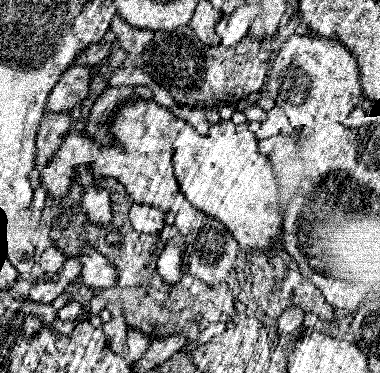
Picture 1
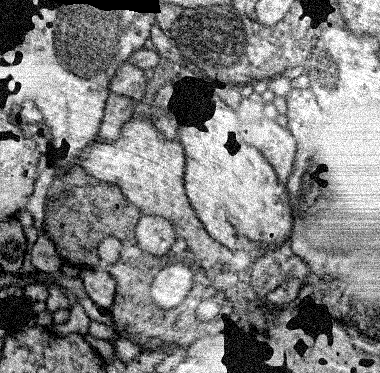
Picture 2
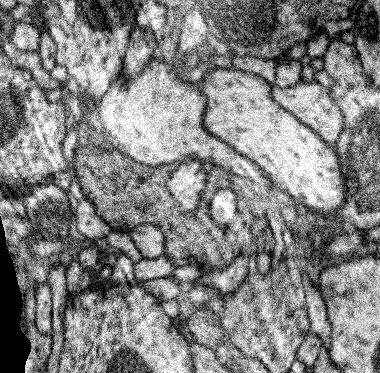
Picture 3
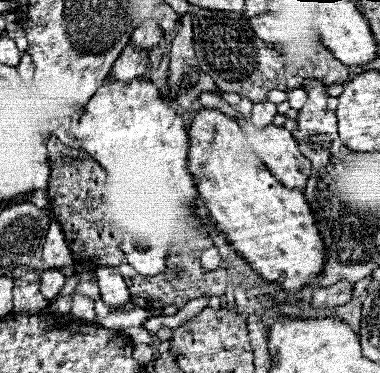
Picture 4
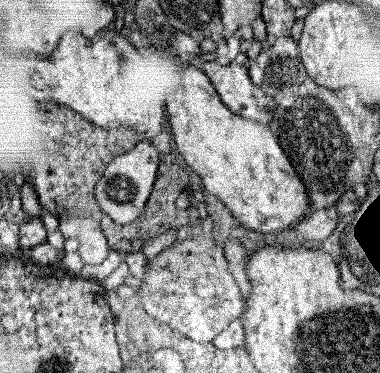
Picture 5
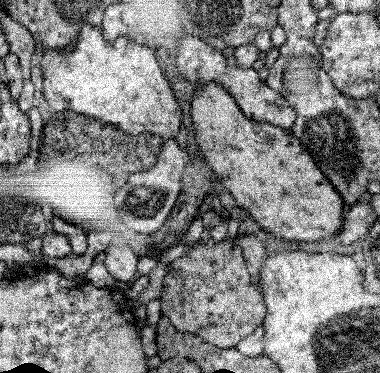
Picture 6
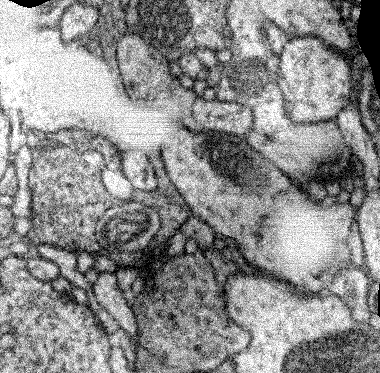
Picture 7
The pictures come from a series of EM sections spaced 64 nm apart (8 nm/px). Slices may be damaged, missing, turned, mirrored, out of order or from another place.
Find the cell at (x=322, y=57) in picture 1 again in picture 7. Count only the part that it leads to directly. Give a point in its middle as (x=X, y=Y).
(x=314, y=82)

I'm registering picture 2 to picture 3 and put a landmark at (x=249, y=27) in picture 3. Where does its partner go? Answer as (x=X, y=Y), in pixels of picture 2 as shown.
(x=220, y=49)

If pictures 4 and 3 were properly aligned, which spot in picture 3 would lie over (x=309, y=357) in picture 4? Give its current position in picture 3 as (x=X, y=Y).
(x=357, y=292)

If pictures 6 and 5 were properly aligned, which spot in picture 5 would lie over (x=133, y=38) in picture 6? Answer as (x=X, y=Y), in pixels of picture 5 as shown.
(x=113, y=26)

